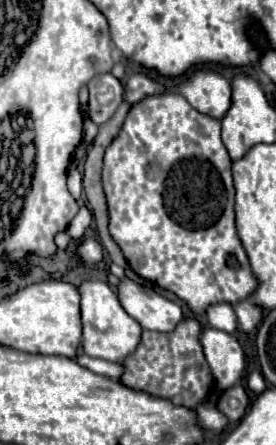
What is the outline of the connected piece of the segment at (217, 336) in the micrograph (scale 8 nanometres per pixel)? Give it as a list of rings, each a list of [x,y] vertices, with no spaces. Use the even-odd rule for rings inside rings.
[[[206,328],[200,342],[204,348],[204,356],[212,368],[216,388],[224,392],[238,384],[244,372],[244,352],[238,340],[228,332]]]

